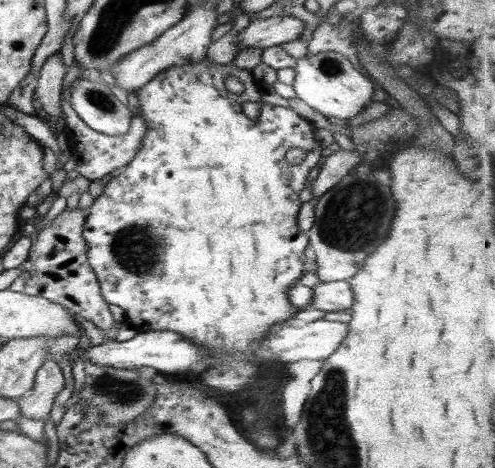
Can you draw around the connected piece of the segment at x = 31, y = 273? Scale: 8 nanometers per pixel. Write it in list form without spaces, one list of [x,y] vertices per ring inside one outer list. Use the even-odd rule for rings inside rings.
[[[78,206],[70,212],[65,210],[52,220],[50,226],[38,230],[33,237],[28,258],[20,268],[20,276],[25,282],[22,292],[30,296],[42,296],[69,312],[90,320],[113,339],[116,335],[116,321],[102,296],[99,280],[88,262],[88,244],[82,238],[86,217],[87,210]]]

